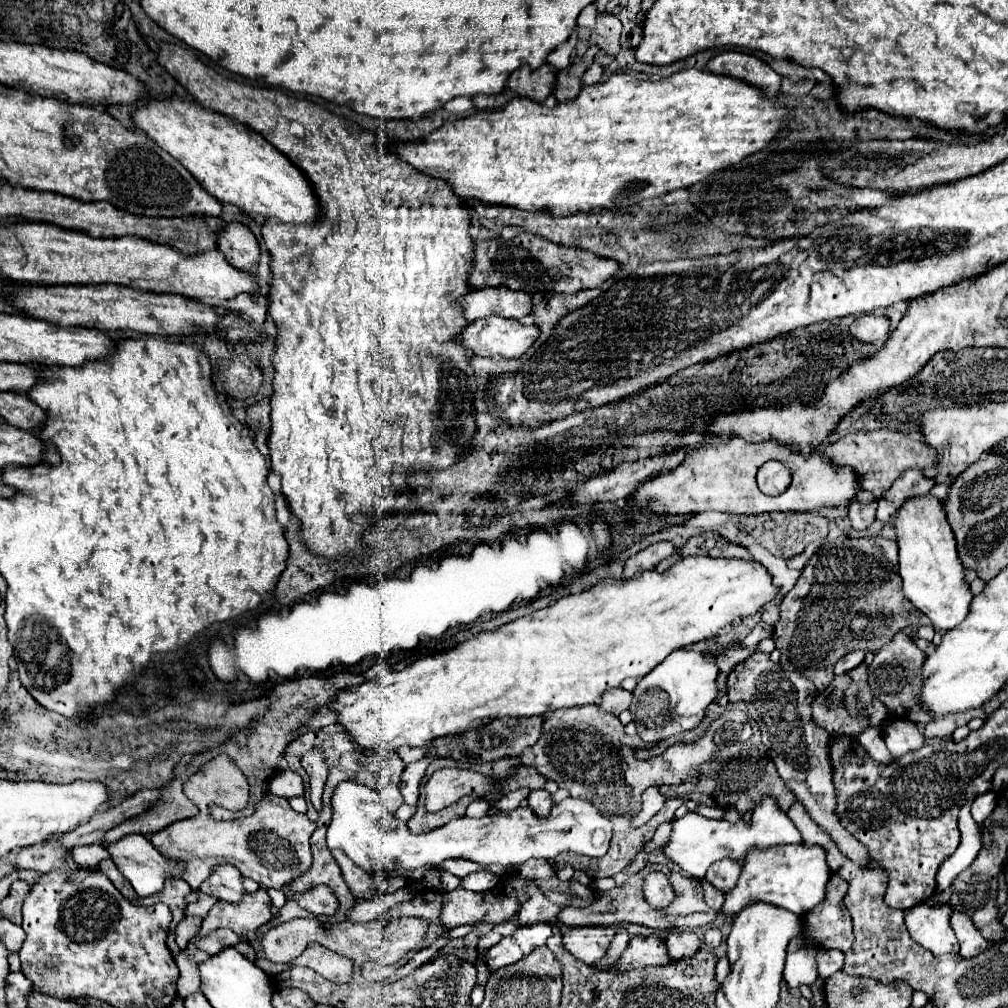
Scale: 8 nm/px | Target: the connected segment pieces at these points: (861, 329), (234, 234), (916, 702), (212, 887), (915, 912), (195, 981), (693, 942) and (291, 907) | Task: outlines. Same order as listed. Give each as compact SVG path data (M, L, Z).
M866 315L866 317L858 317L852 327L850 333L862 341L862 343L880 343L886 339L886 335L890 333L890 321L884 315Z
M228 223L218 235L218 249L224 253L226 261L236 267L252 273L260 257L260 247L252 231L242 223Z
M902 631L892 637L890 643L886 643L882 649L874 653L874 661L868 667L868 683L872 687L872 693L898 717L904 717L912 723L928 723L932 717L930 713L922 709L920 705L920 691L922 691L922 665L926 661L926 653L922 653L912 639Z
M216 865L210 877L200 887L202 893L212 895L216 899L224 901L240 901L244 887L242 887L242 875L234 865Z
M922 903L904 911L906 929L910 937L922 947L930 949L934 955L958 953L958 939L950 925L952 909L950 905L930 907Z
M196 937L190 941L184 953L176 955L176 965L180 969L178 979L178 997L186 999L188 995L196 993L200 989L200 977L198 977L198 965L190 961L190 955L196 951Z
M692 931L670 933L670 935L666 937L666 947L668 947L668 951L670 951L668 955L670 955L672 959L682 959L682 957L690 959L690 957L694 957L694 955L698 953L698 949L700 949L700 939L698 939L698 935L692 933Z
M286 901L286 905L284 905L284 907L278 911L278 917L274 917L270 923L266 923L262 929L258 929L258 937L256 937L256 941L252 943L252 947L258 943L258 939L262 939L262 937L264 937L264 933L266 933L270 927L276 927L276 925L286 923L286 921L292 921L292 919L306 917L310 917L310 913L308 913L308 911L300 909L300 907L298 907L294 901Z

